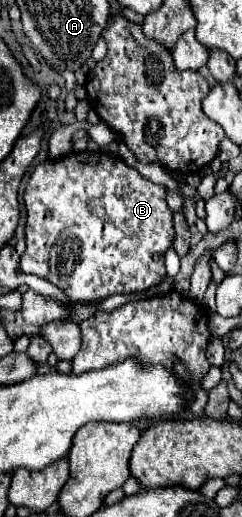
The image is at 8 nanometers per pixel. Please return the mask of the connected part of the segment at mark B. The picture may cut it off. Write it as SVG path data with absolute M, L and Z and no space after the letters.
M106 151L70 153L40 163L26 187L26 251L20 265L24 273L48 279L74 303L102 301L116 293L144 291L166 277L164 255L174 243L172 211L166 203L166 189L142 177Z

